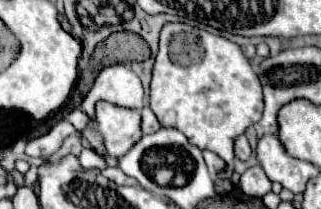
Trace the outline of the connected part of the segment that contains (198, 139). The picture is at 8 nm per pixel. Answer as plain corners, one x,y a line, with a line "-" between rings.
169,22
163,26
159,38
151,80
151,110
161,126
181,130
191,144
223,158
225,168
215,180
231,180
235,164
233,142
247,130
247,126
261,120
261,82
257,80
249,58
235,42
181,22

